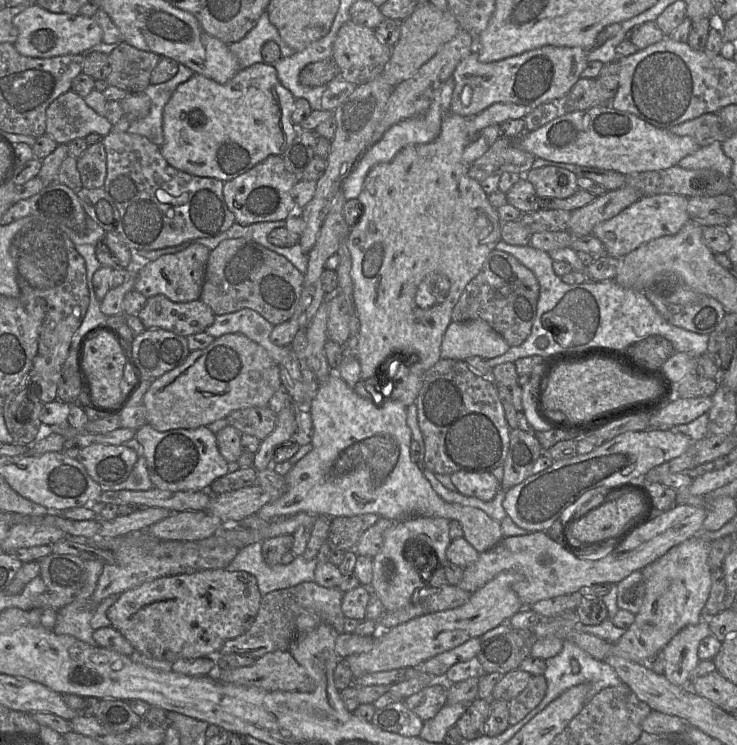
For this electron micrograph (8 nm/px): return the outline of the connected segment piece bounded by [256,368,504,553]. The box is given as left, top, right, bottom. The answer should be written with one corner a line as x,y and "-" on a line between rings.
331,368
329,378
320,384
310,407
313,423
312,450
285,475
286,490
283,495
278,500
262,506
256,513
258,517
265,521
276,521
298,513
332,518
373,513
395,522
415,517
441,517
459,521
463,529
463,538
479,553
496,546
504,538
500,522
478,508
444,501
411,459
412,433
406,420
407,407
391,398
383,401
376,398
374,401
376,404
358,395

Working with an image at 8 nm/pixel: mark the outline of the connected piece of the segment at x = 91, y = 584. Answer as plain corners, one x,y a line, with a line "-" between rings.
83,560
86,569
86,581
76,596
67,606
57,612
53,632
57,635
70,635
80,641
98,646
92,637
91,619
95,614
92,595
103,570
103,563
97,560

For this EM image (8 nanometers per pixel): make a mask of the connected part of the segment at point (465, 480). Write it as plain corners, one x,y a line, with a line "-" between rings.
458,471
450,475
457,491
482,501
491,501
500,488
500,481
491,472

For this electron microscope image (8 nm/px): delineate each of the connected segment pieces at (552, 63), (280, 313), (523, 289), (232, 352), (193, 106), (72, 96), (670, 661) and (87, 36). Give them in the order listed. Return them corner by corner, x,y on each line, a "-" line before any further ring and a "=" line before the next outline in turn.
547,45
503,60
483,63
475,51
464,58
453,73
454,91
450,112
472,118
494,103
537,107
561,102
586,68
587,53
579,47
=
246,238
228,239
209,253
200,300
208,305
215,315
249,308
275,326
290,320
294,315
302,294
304,278
305,275
288,259
263,245
=
497,248
487,256
479,274
466,286
452,311
452,322
486,321
510,347
519,346
529,336
537,312
540,286
535,274
513,255
=
224,334
204,349
190,352
187,359
173,370
154,379
144,396
147,423
160,432
173,429
195,429
225,419
236,410
265,407
282,385
280,367
267,351
243,334
=
257,63
240,70
226,84
219,84
201,74
177,86
163,111
164,142
162,156
172,167
199,177
232,180
271,155
286,151
299,129
291,121
296,98
278,79
273,65
=
73,91
57,97
46,110
46,134
58,144
67,144
91,133
102,137
113,129
105,116
87,106
84,98
=
701,616
697,624
683,628
663,648
664,675
672,684
688,689
689,676
700,662
699,644
709,635
708,622
=
36,3
17,14
13,24
18,30
18,38
14,46
20,54
27,57
51,58
82,54
102,42
102,29
92,17
52,13

